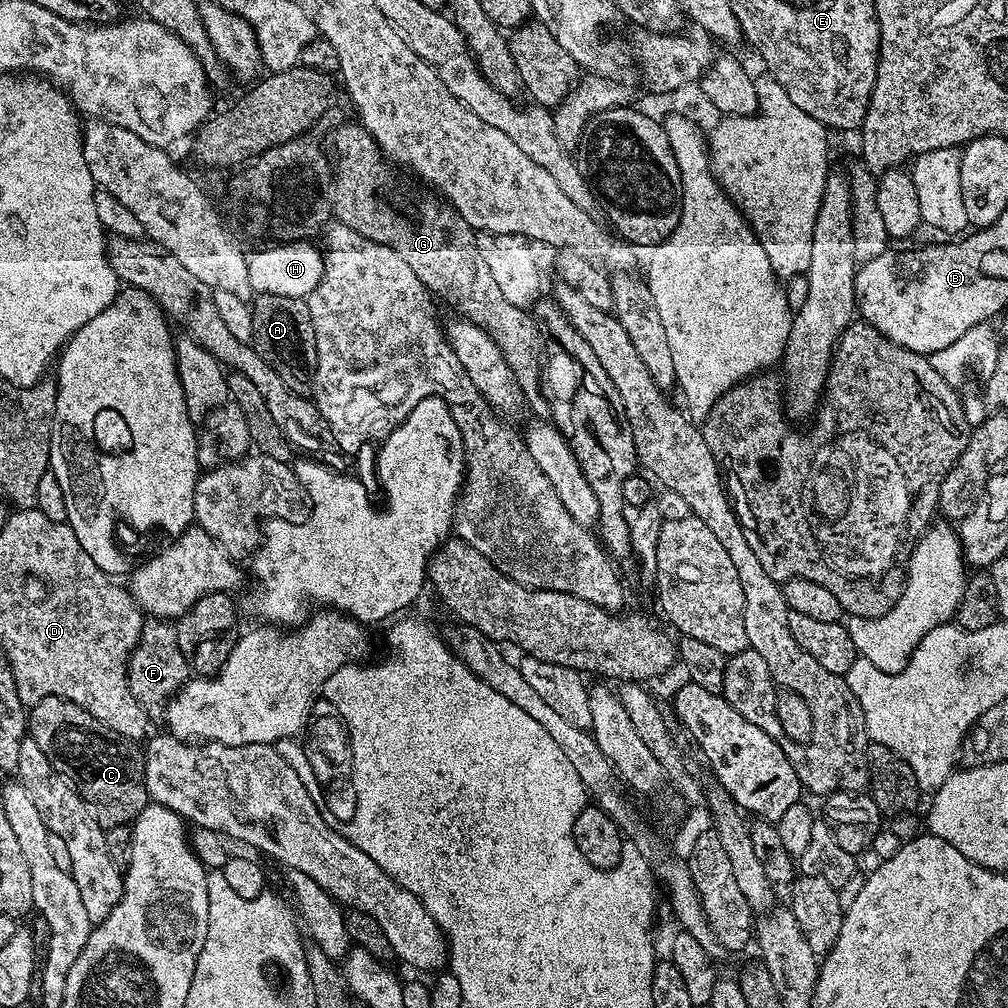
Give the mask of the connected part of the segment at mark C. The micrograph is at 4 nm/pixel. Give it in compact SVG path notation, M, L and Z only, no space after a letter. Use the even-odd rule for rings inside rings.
M57 696L42 698L42 702L31 705L28 713L28 736L34 742L38 742L38 746L42 746L42 754L50 758L52 765L75 784L80 797L95 812L101 828L107 830L123 824L131 825L150 802L148 790L144 785L144 752L141 745L110 730L110 726L98 722L94 714L86 714L82 706Z

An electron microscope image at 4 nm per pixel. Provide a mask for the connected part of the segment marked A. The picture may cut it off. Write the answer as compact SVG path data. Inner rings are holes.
M257 295L252 309L252 342L257 354L278 373L278 378L294 390L294 394L311 397L318 350L314 338L314 322L310 322L307 299Z

